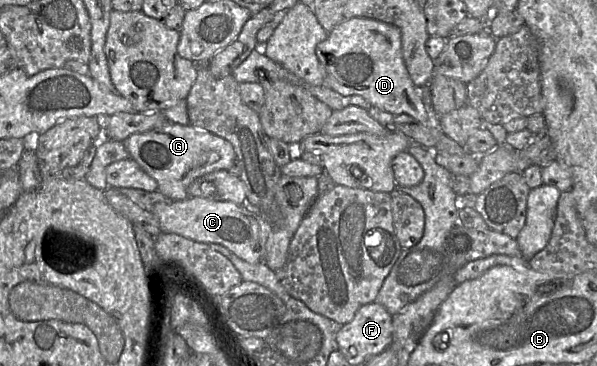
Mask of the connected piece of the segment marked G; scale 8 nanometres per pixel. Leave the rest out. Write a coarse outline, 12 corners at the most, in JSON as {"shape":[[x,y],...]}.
{"shape":[[173,122],[132,134],[130,157],[173,201],[229,170],[233,145]]}

